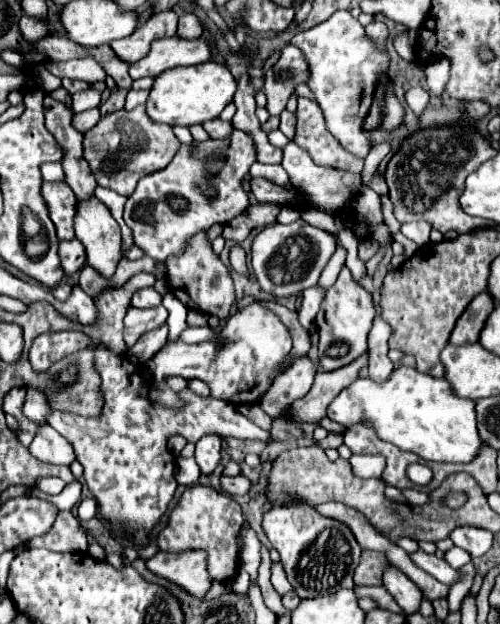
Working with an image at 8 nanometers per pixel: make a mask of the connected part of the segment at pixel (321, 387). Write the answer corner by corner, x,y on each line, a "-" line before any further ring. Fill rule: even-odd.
366,353
338,371
318,371
316,381
308,395
292,405
290,409
292,419
300,423
300,421
320,421
322,417
326,417
328,403
332,403
332,399
342,389
346,389
350,383
354,383
354,379
358,379
362,367
366,367

